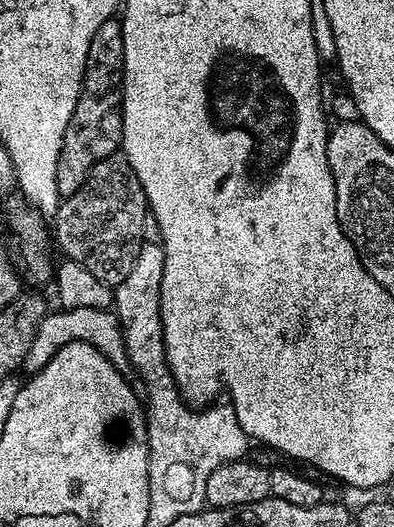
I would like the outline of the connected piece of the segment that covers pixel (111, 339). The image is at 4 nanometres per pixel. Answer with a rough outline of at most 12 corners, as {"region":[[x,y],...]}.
{"region":[[48,311],[25,354],[24,373],[40,372],[61,346],[84,340],[133,386],[114,311]]}

